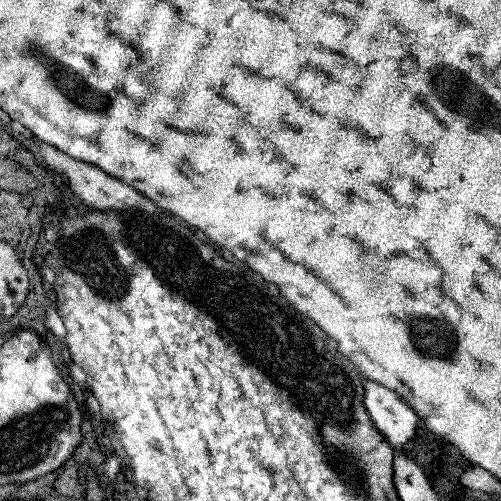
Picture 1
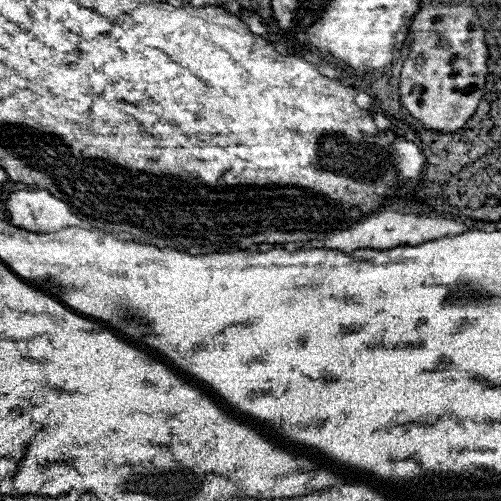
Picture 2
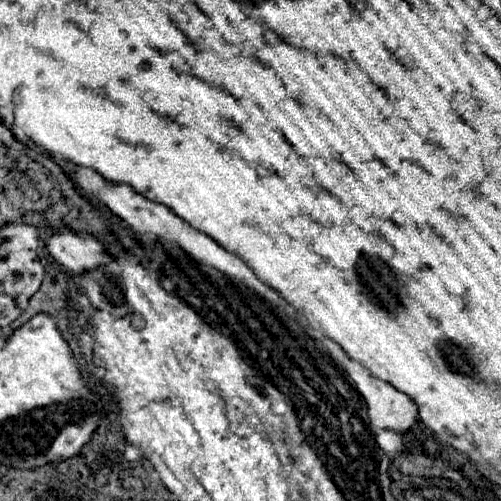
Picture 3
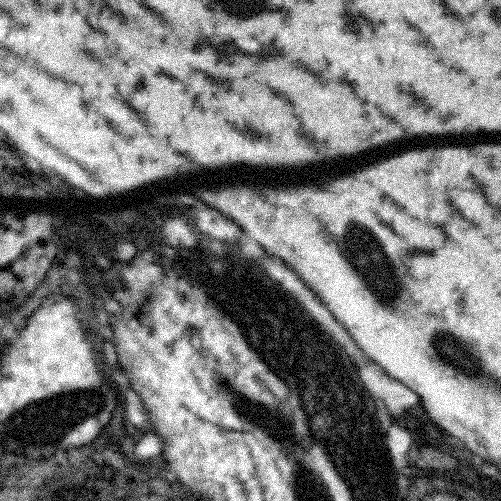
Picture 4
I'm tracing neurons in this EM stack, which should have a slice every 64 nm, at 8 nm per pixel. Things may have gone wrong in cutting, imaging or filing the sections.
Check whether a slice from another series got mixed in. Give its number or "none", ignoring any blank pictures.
none

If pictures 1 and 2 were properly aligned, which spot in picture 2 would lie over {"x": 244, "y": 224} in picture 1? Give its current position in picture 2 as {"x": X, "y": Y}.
{"x": 263, "y": 284}

